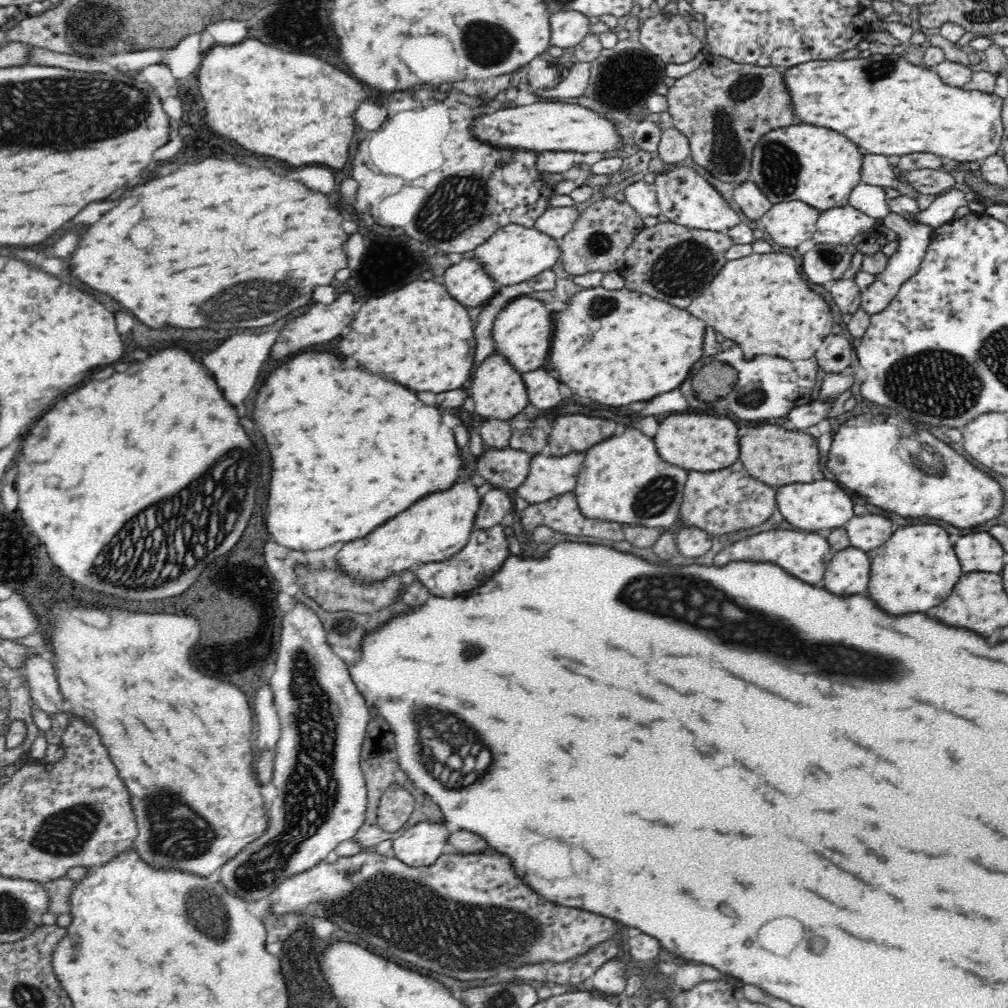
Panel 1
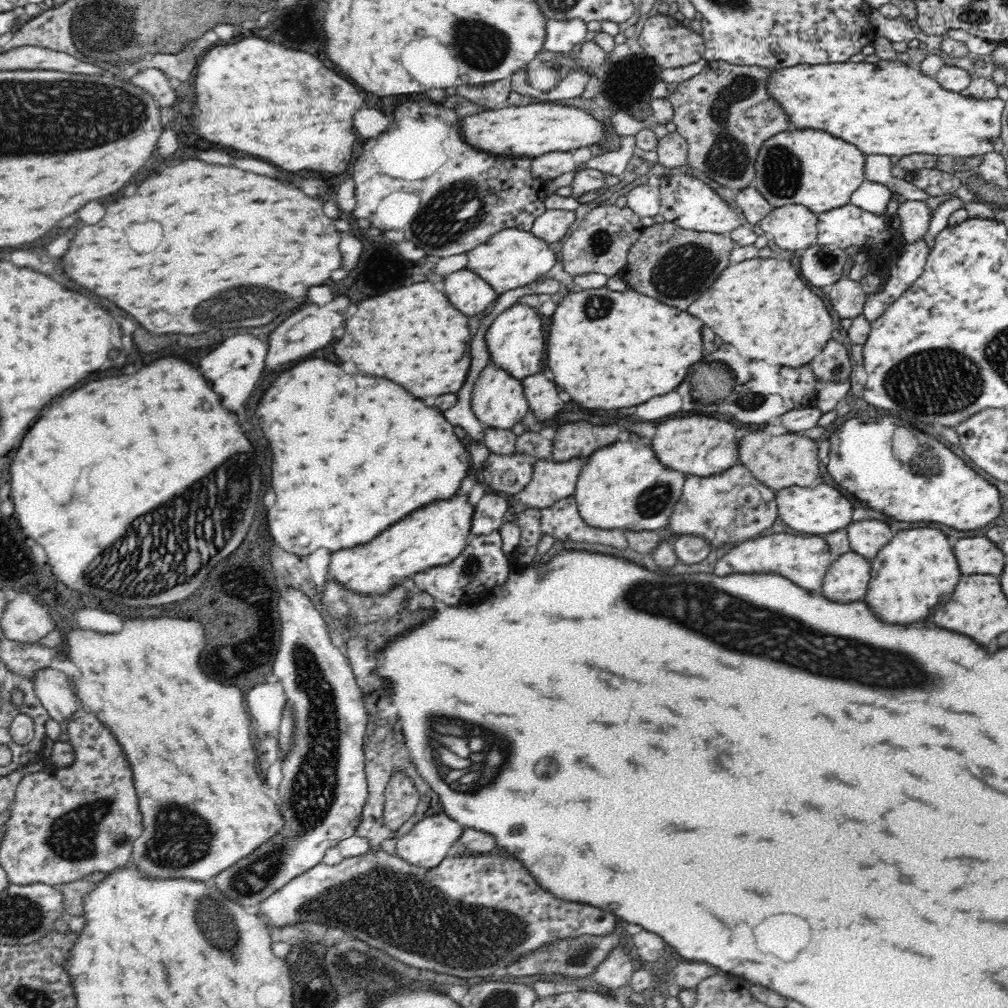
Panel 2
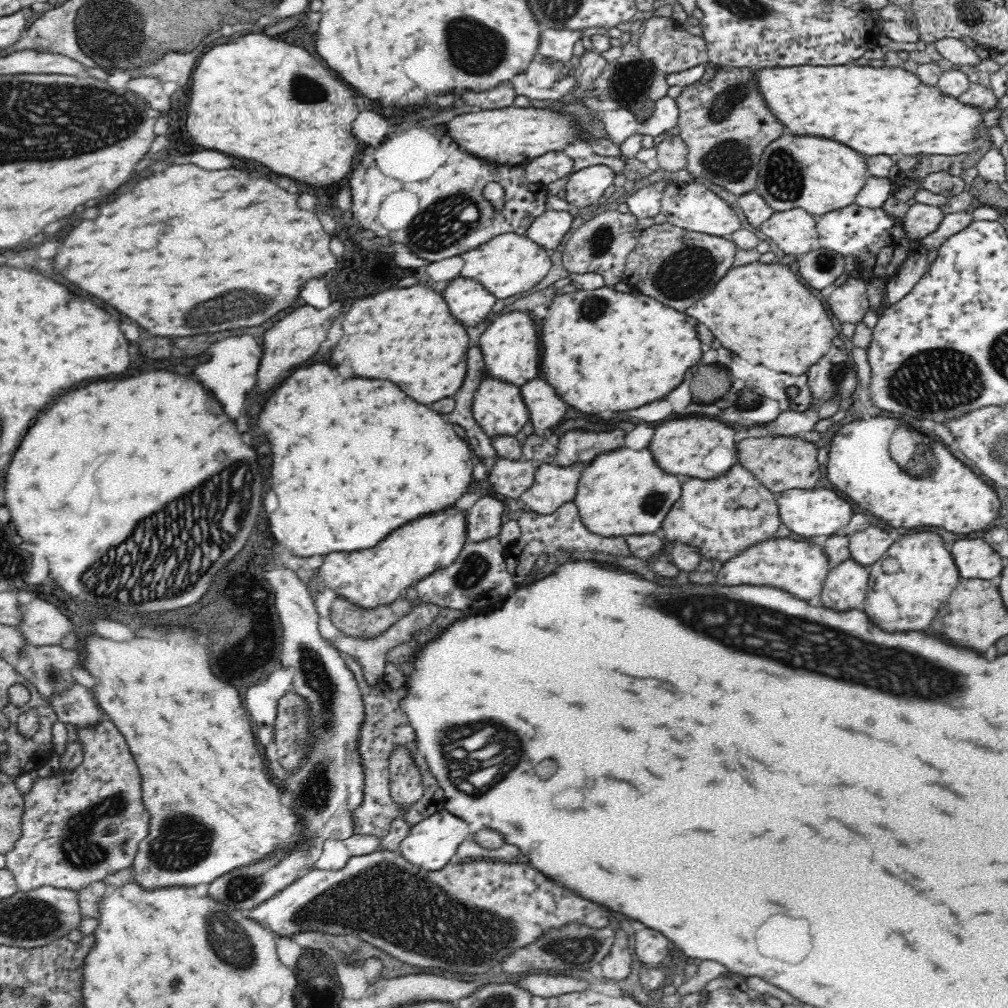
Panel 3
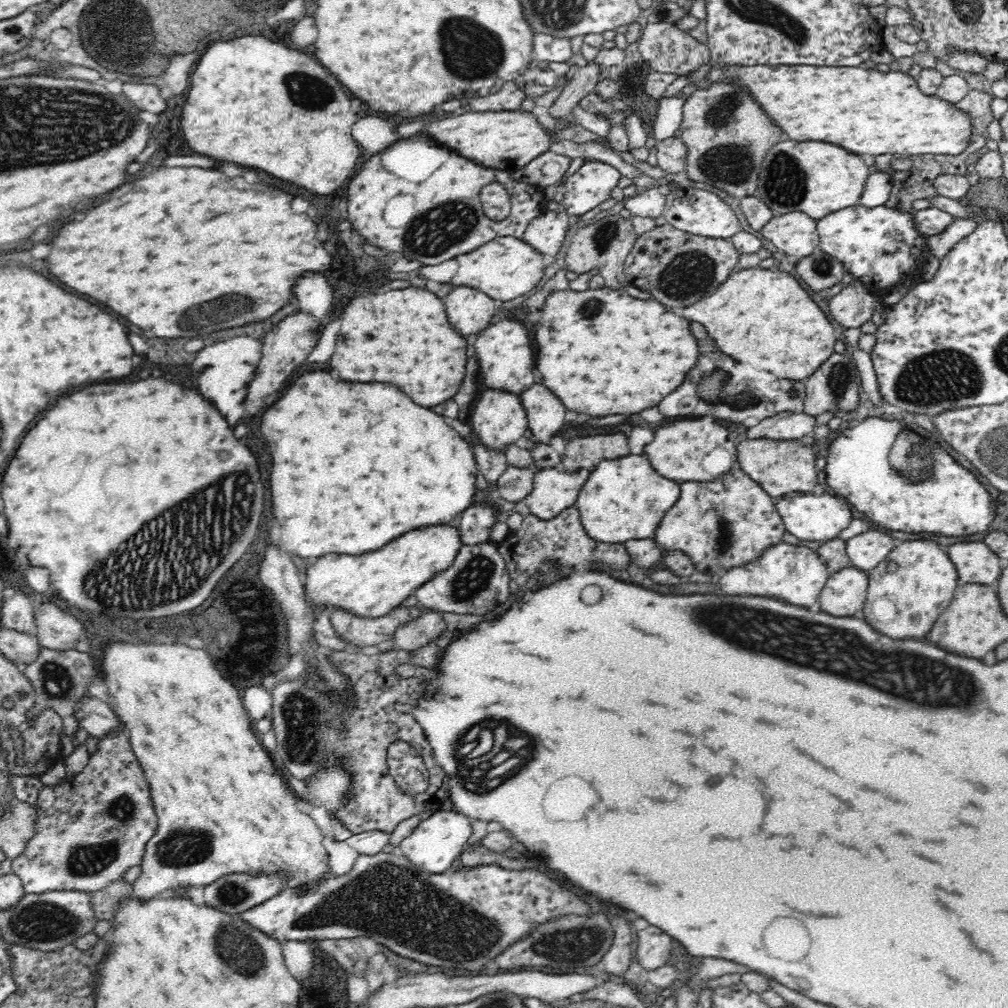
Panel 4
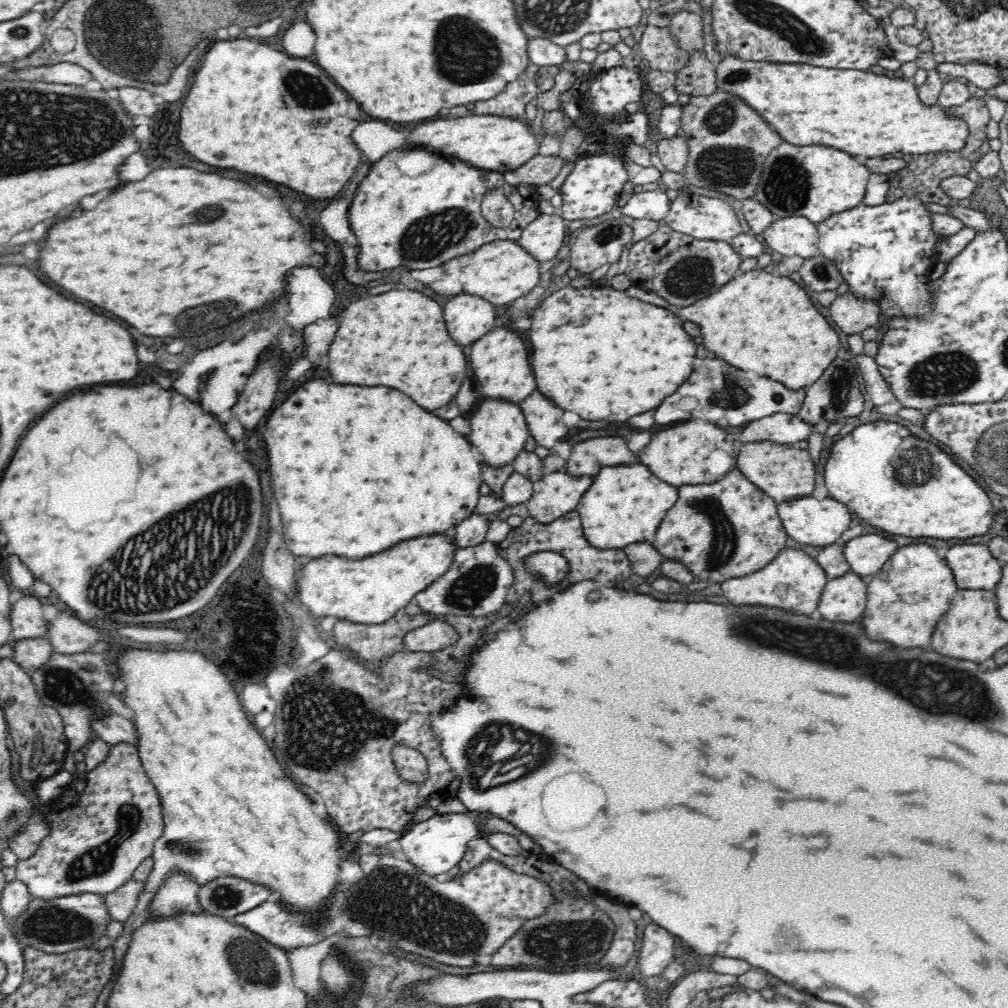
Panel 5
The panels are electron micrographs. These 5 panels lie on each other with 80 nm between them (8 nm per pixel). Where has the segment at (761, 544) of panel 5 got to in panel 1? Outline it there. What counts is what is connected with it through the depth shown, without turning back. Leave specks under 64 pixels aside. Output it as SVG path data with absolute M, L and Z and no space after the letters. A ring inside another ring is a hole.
M742 462L722 468L718 472L690 472L686 482L686 494L680 508L680 518L686 526L696 526L711 536L736 532L740 528L752 528L766 522L774 506L777 506L776 490L754 480Z

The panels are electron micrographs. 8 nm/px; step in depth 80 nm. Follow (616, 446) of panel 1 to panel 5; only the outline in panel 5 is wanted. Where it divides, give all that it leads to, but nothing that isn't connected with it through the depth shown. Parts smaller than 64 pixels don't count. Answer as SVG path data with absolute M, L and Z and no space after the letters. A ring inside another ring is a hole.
M638 460L632 464L618 464L618 466L602 466L593 477L590 488L582 494L577 511L581 518L581 525L586 538L596 548L624 548L634 542L652 542L666 513L678 500L678 490L662 480L658 480L644 464Z

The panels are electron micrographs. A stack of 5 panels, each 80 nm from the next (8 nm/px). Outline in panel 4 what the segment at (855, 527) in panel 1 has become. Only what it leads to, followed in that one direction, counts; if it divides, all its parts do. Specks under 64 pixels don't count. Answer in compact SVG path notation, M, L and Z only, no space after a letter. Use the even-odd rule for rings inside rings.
M868 529L849 538L846 544L851 565L868 572L886 559L886 554L894 548L896 542L884 532Z

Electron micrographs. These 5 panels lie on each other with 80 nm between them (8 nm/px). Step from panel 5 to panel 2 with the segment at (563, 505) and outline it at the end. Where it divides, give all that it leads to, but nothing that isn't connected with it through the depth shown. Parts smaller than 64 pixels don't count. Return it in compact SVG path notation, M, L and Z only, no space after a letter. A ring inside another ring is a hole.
M587 457L570 460L540 458L534 462L532 478L516 498L530 508L548 508L554 502L575 494L578 475Z

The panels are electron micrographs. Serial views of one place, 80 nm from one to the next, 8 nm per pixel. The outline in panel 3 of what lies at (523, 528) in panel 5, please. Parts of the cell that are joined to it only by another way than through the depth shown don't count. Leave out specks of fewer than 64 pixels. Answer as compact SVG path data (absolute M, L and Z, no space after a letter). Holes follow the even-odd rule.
M574 501L564 502L560 507L556 508L552 514L540 514L539 512L522 512L517 519L521 526L521 535L514 546L510 547L509 551L505 551L504 556L507 567L507 572L510 572L515 584L526 582L532 572L532 568L536 567L536 562L540 556L552 556L560 550L599 550L622 556L630 556L631 550L627 545L624 536L600 536L594 534L586 528L586 525L581 521L578 509Z

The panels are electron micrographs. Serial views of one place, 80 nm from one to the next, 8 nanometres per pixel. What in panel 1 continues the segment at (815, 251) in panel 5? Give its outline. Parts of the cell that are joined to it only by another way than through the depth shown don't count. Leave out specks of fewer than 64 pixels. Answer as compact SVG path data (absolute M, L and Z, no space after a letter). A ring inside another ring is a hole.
M786 200L773 204L758 223L776 244L796 248L816 232L819 211L801 200Z

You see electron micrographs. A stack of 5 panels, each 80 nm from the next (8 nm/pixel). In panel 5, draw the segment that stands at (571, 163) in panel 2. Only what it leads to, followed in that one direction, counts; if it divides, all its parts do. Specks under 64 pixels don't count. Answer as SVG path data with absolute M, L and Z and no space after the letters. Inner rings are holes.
M534 155L528 162L522 166L504 173L504 180L508 184L526 184L533 186L542 186L552 182L569 158L558 155Z

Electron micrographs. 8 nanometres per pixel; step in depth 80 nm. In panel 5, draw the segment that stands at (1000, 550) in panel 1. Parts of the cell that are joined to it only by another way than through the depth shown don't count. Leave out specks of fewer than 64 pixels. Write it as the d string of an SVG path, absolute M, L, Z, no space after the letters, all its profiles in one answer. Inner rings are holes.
M958 544L946 552L946 562L952 568L960 588L990 590L1000 582L1002 566L990 554L986 544Z

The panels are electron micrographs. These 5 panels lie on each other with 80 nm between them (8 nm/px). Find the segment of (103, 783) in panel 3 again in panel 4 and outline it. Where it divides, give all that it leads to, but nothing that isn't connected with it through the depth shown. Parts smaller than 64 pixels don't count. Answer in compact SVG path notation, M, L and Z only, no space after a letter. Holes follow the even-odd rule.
M112 730L98 736L96 750L88 754L88 763L76 776L66 776L53 787L44 786L38 792L34 816L35 834L26 847L11 860L11 870L18 876L26 893L49 890L76 890L94 892L110 882L118 881L122 874L140 865L146 842L155 836L156 813L145 774L132 751L124 730Z

